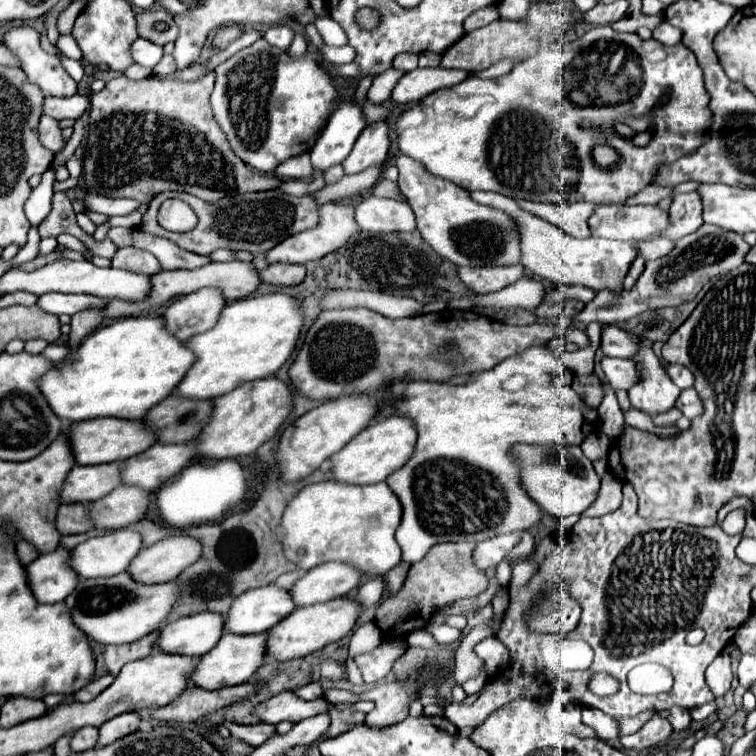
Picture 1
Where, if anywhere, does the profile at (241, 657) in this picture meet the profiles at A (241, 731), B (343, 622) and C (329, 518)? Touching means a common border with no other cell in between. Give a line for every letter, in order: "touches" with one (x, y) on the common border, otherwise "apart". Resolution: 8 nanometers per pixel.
A: apart
B: touches (266, 645)
C: apart

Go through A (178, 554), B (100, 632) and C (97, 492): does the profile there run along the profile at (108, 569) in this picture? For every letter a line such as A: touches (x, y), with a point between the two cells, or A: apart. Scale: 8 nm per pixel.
A: touches (134, 558)
B: touches (103, 577)
C: apart

